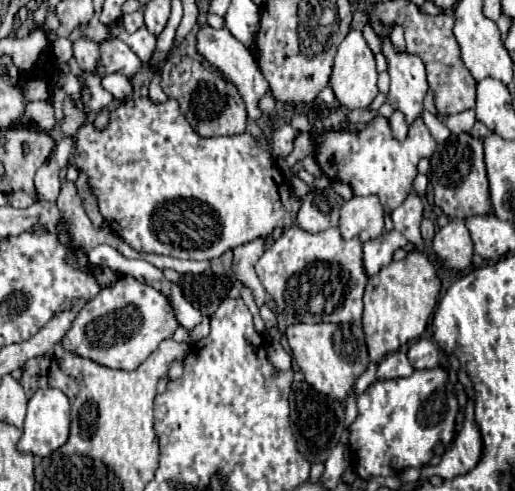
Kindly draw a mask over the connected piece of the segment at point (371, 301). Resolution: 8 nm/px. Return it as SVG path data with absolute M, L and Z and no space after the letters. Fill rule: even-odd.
M408 252L408 256L400 262L386 264L376 276L370 276L368 286L364 290L364 336L368 349L369 364L367 370L358 378L353 394L358 397L369 385L377 380L377 366L392 350L396 352L400 346L420 338L428 320L438 304L438 294L442 290L436 268L422 252Z

